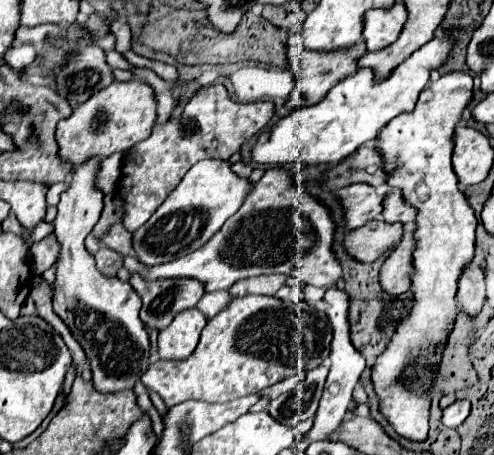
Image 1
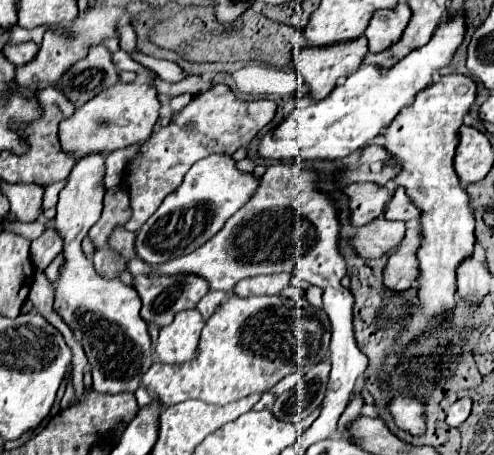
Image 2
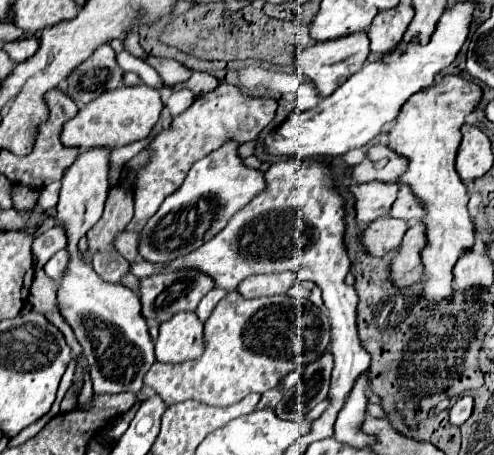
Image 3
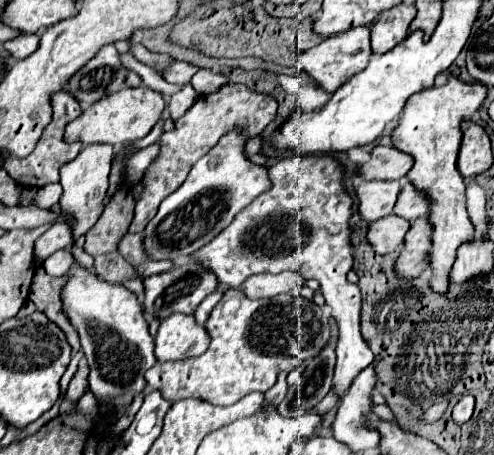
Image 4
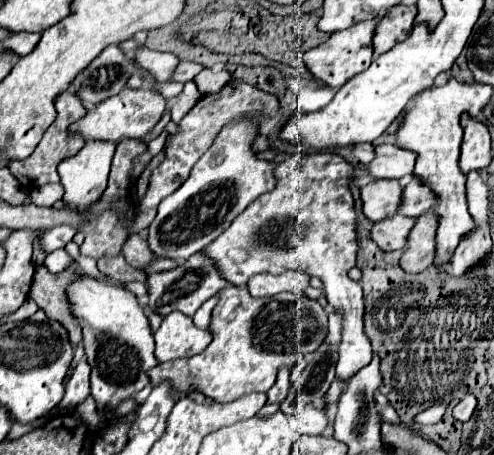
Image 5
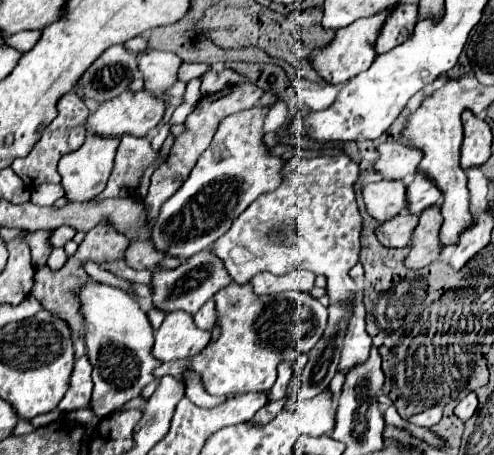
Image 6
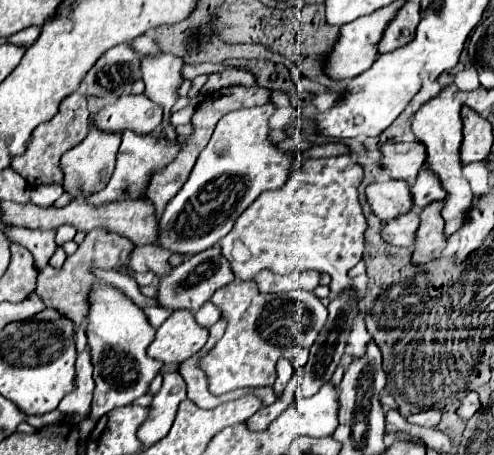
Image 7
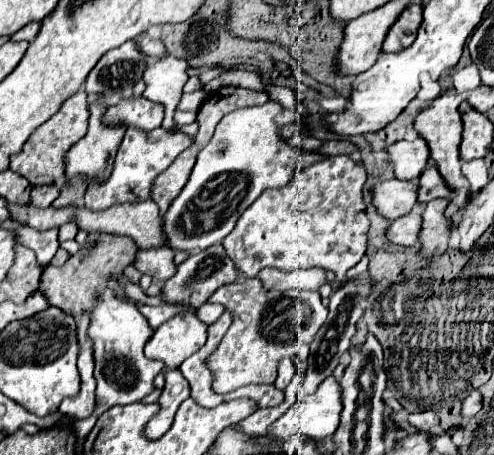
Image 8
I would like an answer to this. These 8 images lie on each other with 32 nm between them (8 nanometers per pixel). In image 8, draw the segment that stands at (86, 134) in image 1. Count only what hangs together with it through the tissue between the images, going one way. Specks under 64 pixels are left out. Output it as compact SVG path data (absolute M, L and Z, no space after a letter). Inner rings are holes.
M146 98L122 100L116 106L110 106L106 112L106 122L110 124L128 124L142 130L160 128L164 120L164 106L160 102L150 102Z

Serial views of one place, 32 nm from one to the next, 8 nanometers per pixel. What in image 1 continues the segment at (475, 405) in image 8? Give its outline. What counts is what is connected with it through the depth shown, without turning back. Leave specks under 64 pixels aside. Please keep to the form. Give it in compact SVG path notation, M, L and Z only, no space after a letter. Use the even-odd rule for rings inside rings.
M456 400L456 402L450 404L448 408L444 408L442 422L444 422L444 426L458 428L458 426L468 418L468 412L470 412L470 404L468 404L468 400Z

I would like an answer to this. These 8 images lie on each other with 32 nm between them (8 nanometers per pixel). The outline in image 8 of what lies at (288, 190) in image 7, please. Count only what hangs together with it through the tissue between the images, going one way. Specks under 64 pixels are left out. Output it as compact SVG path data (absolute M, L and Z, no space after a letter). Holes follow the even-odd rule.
M338 156L316 162L310 168L298 170L288 186L268 190L264 192L264 196L260 196L260 200L256 200L256 204L250 204L236 222L236 228L222 240L222 244L228 256L236 262L236 268L248 278L256 276L264 266L276 266L286 272L320 266L324 270L336 272L336 284L334 284L336 288L338 284L346 282L346 270L358 264L358 260L366 252L370 220L366 216L366 204L362 196L364 184L366 184L366 172L360 166L356 166L352 158Z

